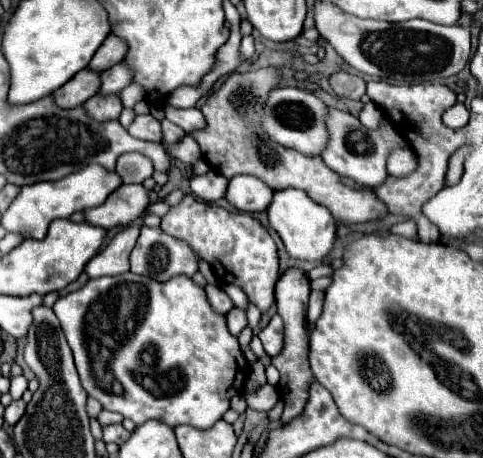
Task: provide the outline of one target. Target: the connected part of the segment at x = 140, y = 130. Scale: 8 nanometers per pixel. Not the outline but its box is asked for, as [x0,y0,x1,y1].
[129,115,161,141]

